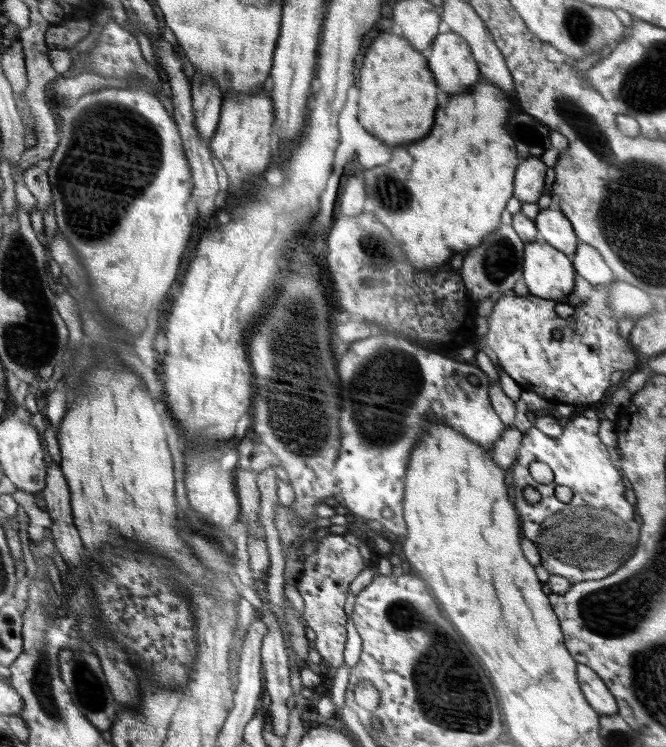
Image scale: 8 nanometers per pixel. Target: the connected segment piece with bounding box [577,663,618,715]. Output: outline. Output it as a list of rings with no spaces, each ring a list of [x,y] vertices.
[[[577,663],[577,679],[588,704],[598,714],[617,714],[618,705],[614,695],[590,667]]]

